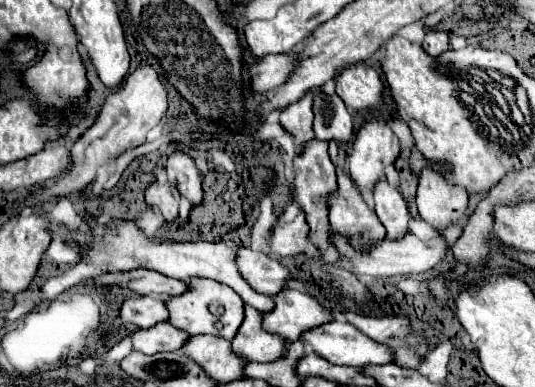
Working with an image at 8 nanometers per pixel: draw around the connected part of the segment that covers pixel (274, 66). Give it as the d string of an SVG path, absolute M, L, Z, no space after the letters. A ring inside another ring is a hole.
M278 53L256 61L250 67L252 87L256 93L271 93L280 90L284 81L292 75L298 65L298 53Z

